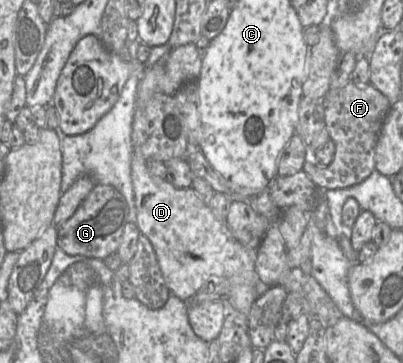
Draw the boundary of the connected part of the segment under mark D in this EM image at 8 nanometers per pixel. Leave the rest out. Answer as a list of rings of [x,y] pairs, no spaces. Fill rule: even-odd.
[[[133,151],[131,179],[137,227],[153,246],[164,281],[170,291],[189,301],[211,276],[225,277],[231,284],[231,307],[248,317],[257,299],[260,281],[255,269],[256,250],[248,249],[232,235],[226,221],[214,215],[192,187],[177,188],[166,179],[152,177],[147,161]]]

